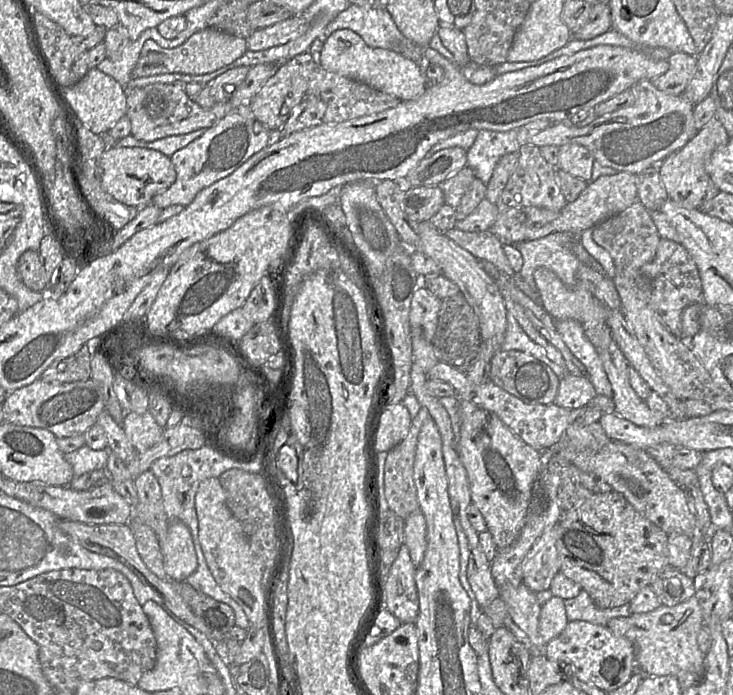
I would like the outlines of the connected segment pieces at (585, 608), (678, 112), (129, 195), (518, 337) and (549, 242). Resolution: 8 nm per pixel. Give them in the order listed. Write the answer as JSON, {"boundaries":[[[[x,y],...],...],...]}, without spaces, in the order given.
{"boundaries":[[[[582,590],[576,597],[565,600],[565,609],[569,621],[586,621],[605,625],[610,619],[630,616],[630,604],[602,609],[599,608],[591,596]]],[[[649,80],[638,82],[631,89],[635,95],[631,106],[597,116],[584,126],[555,122],[544,130],[523,133],[523,143],[538,147],[579,144],[586,147],[602,166],[637,175],[681,149],[697,131],[693,123],[694,106],[683,95],[666,94],[656,89]]],[[[108,147],[100,158],[101,184],[117,201],[137,208],[150,204],[152,198],[167,190],[176,179],[170,157],[141,147]]],[[[506,310],[506,331],[500,349],[503,351],[518,350],[525,352],[548,365],[556,375],[562,377],[567,372],[556,362],[550,360],[547,356],[546,349],[542,345],[532,341],[524,332],[513,315]]],[[[555,232],[536,240],[524,241],[517,244],[523,258],[523,266],[519,272],[521,278],[530,286],[535,286],[533,276],[535,270],[539,267],[545,267],[553,271],[566,286],[570,288],[578,287],[580,283],[577,278],[577,270],[580,266],[580,261],[573,252],[575,237],[578,238],[578,235]]]]}

